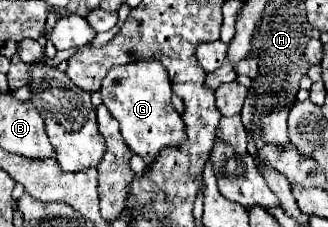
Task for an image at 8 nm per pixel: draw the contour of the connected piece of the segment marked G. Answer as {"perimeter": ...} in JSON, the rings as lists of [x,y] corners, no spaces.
{"perimeter":[[[144,59],[128,65],[112,67],[102,79],[100,87],[102,103],[108,107],[112,117],[120,123],[122,137],[132,153],[140,155],[148,165],[156,161],[158,153],[166,147],[176,147],[184,141],[182,117],[170,103],[172,85],[168,71],[156,59]]]}

